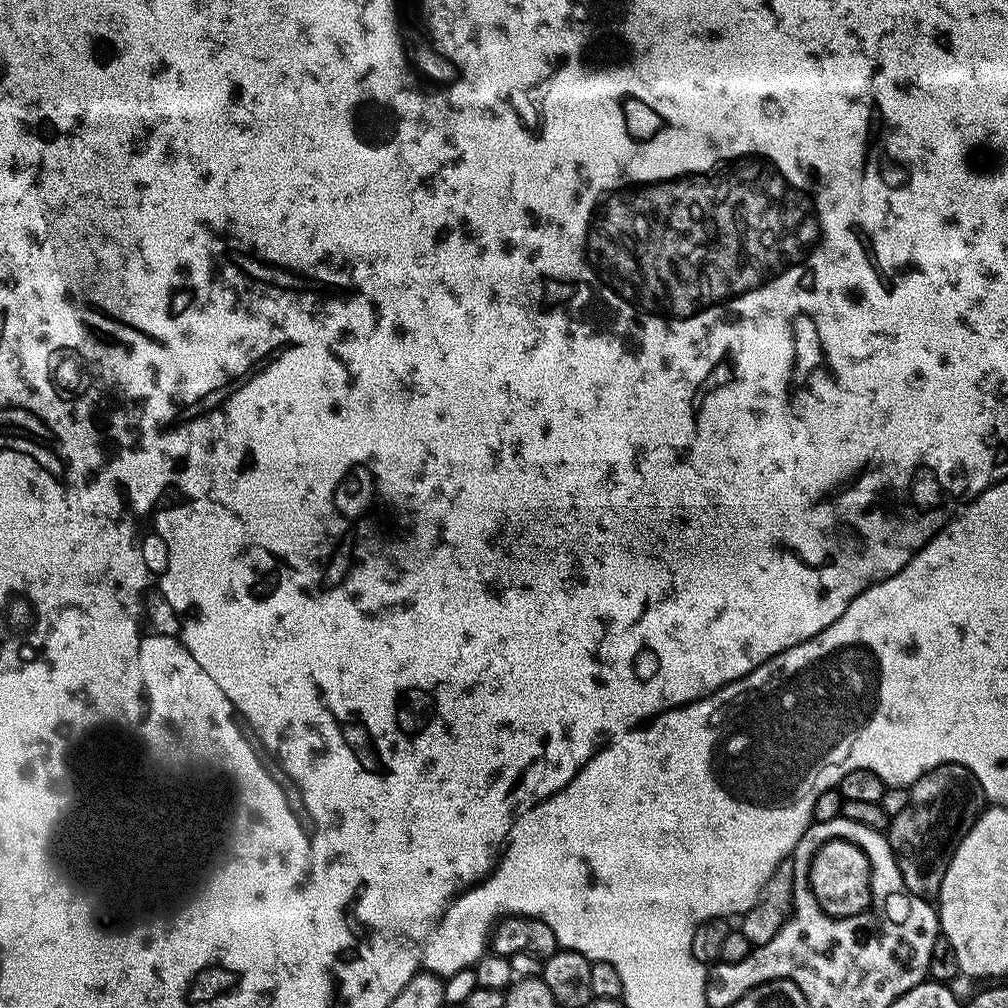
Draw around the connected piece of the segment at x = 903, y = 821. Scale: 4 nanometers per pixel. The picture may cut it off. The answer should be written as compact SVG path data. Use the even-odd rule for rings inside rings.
M943 764L931 768L910 785L906 810L891 817L886 835L898 870L902 874L902 882L906 882L906 886L915 896L921 896L926 901L939 897L942 878L950 866L950 858L954 858L962 838L976 825L976 819L985 807L984 787L977 782L976 775L961 764Z

